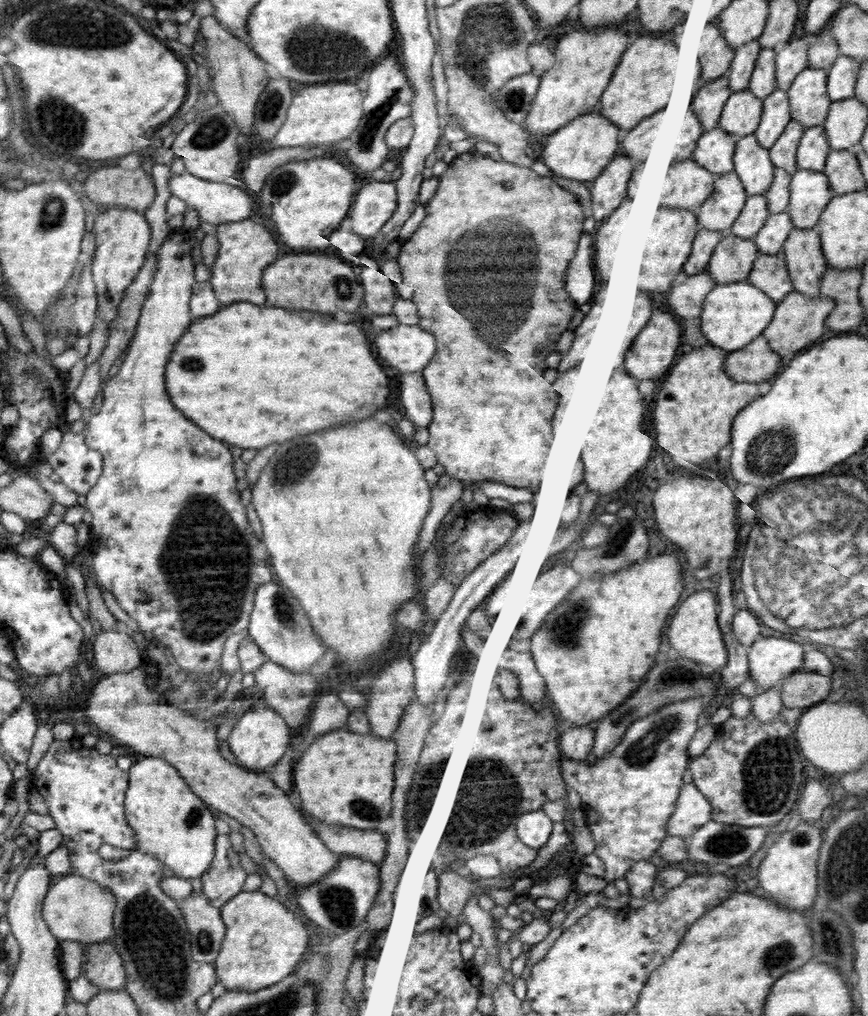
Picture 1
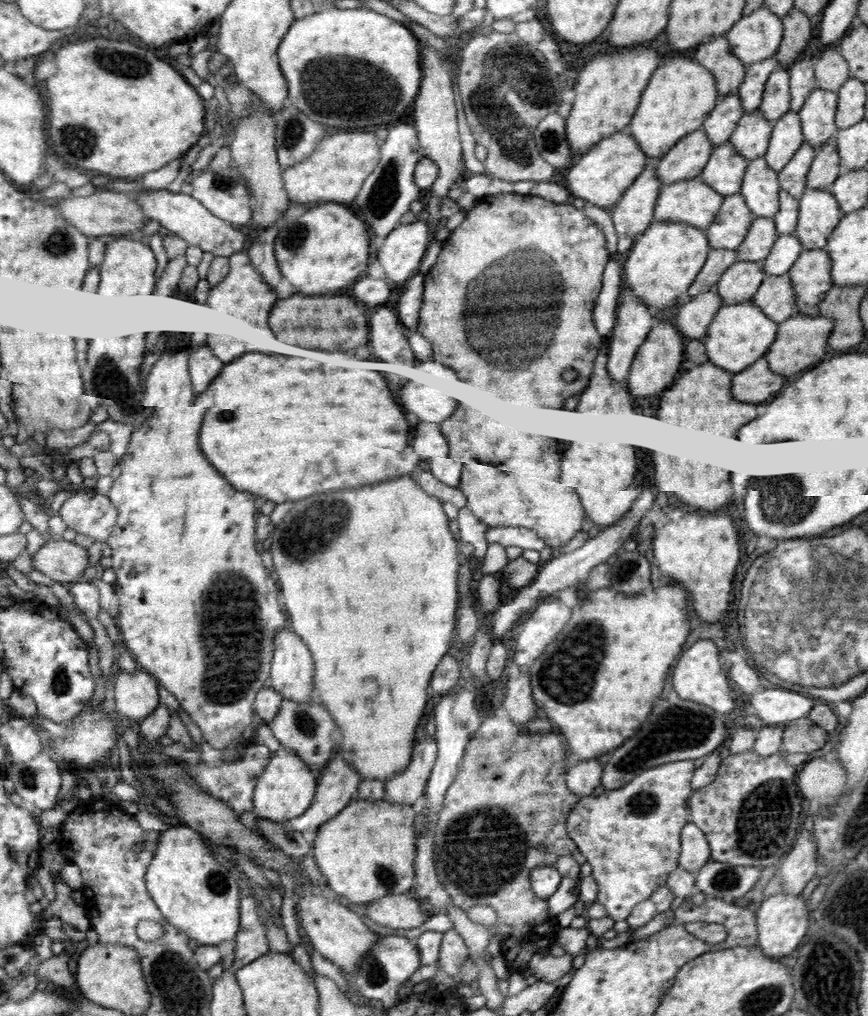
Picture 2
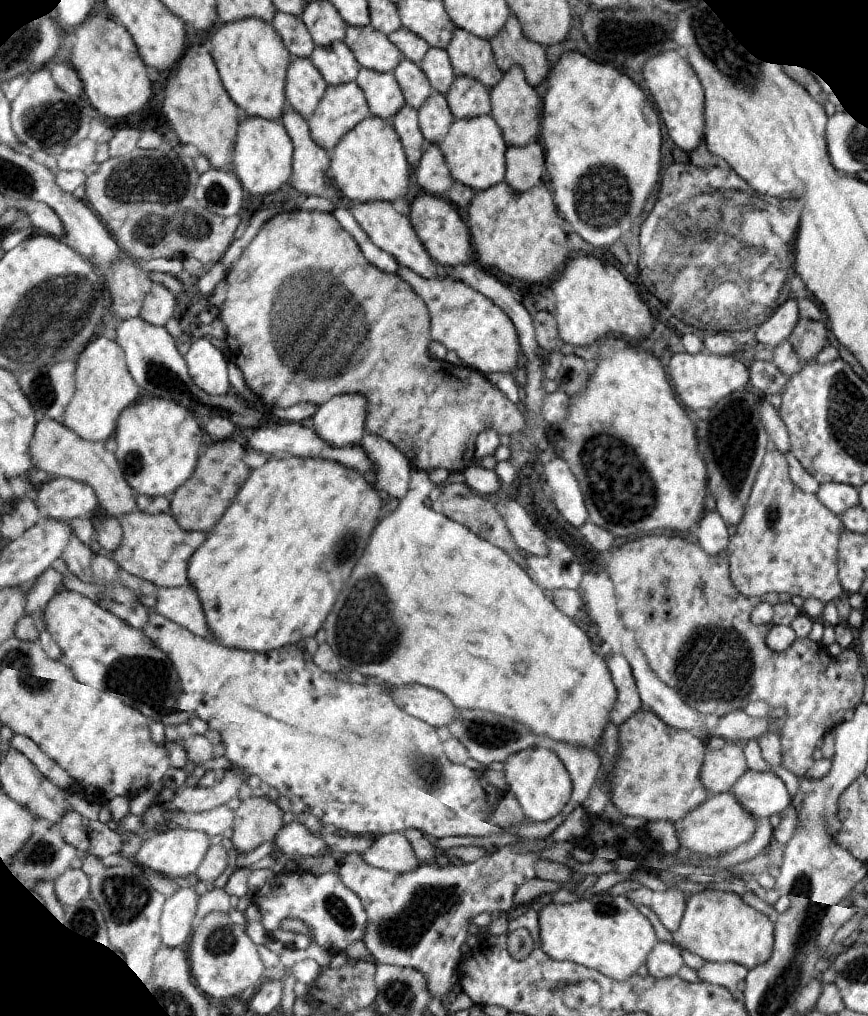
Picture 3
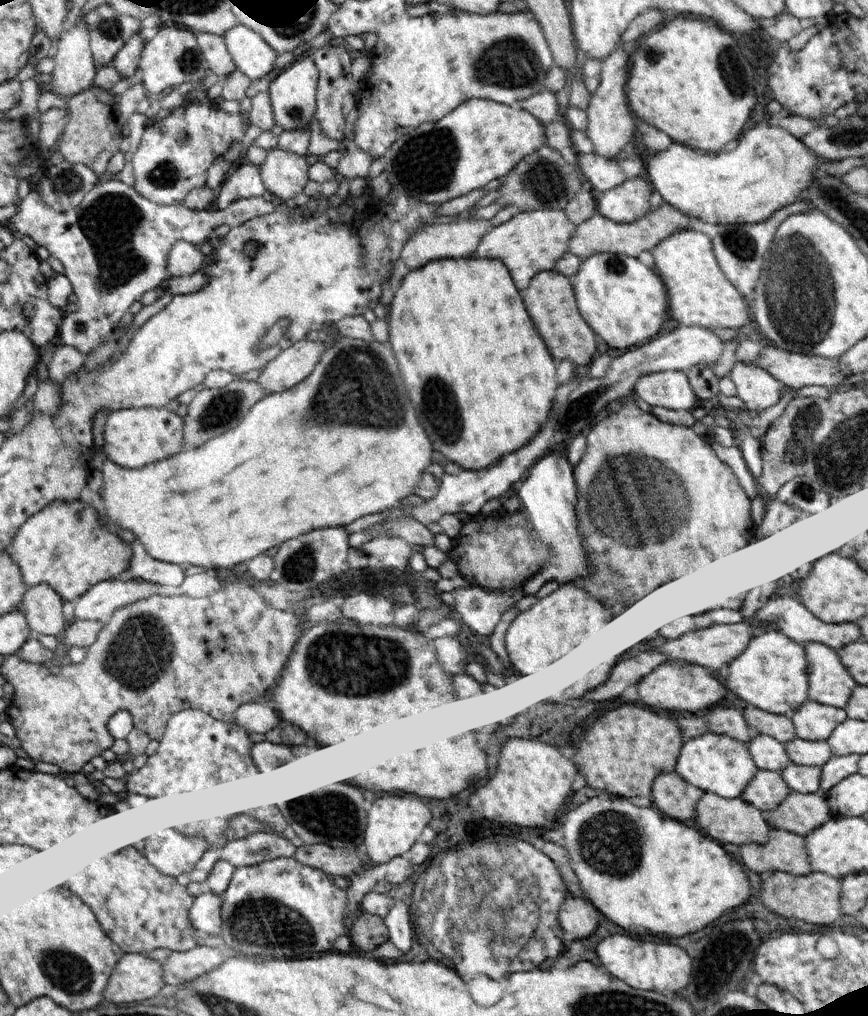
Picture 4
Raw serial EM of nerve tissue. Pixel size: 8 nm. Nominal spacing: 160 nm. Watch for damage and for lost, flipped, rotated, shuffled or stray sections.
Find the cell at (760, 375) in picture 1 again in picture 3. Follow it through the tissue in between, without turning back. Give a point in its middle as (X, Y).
(525, 170)

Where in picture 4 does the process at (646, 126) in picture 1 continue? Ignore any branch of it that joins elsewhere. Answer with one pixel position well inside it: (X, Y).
(866, 665)

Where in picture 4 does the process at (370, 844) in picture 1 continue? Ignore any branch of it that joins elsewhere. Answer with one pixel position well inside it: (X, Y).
(42, 608)

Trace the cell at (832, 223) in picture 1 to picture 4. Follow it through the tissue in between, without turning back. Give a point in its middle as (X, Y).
(849, 846)

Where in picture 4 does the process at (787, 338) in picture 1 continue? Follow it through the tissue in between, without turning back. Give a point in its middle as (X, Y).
(732, 821)

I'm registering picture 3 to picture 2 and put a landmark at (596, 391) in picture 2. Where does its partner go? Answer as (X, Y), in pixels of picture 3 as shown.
(442, 309)

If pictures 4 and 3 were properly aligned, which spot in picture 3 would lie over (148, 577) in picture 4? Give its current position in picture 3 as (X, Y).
(645, 697)

